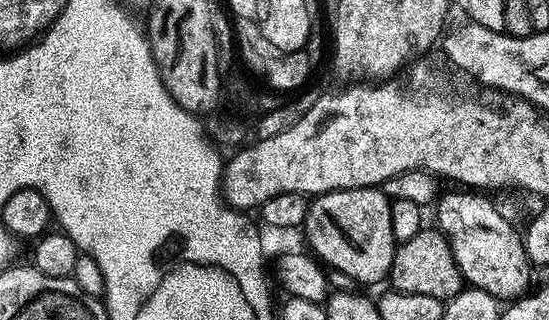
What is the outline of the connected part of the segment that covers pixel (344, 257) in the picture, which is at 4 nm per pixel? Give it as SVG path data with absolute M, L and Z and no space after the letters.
M373 186L333 190L317 195L310 202L310 211L306 213L304 223L306 238L311 246L309 249L331 271L339 270L354 282L385 283L394 263L396 249L390 203L391 199Z

